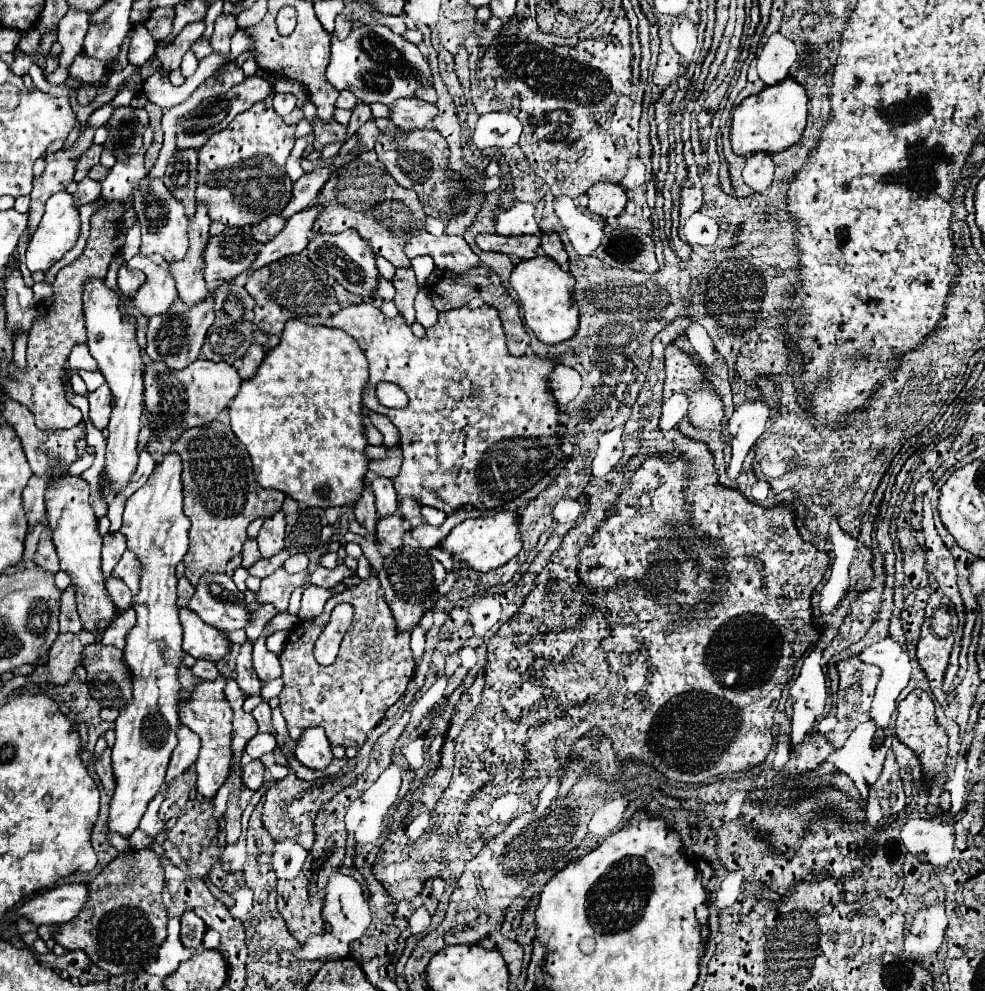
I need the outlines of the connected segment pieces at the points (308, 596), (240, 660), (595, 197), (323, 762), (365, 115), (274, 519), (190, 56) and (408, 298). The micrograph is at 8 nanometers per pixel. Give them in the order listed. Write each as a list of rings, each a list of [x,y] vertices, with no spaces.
[[[308,584],[304,594],[302,594],[302,608],[298,612],[298,618],[300,620],[312,620],[316,616],[322,614],[324,610],[324,604],[326,600],[332,596],[332,594],[340,594],[344,592],[344,584],[336,584],[334,588],[322,588],[322,586],[316,586],[316,584]]]
[[[246,640],[240,646],[240,650],[238,650],[238,658],[236,658],[236,682],[238,682],[238,688],[246,696],[258,694],[260,688],[262,688],[262,684],[256,678],[256,672],[252,668],[252,642],[250,640]]]
[[[602,182],[594,184],[588,190],[588,210],[602,218],[618,216],[626,208],[626,202],[628,202],[626,192],[618,184]]]
[[[312,728],[312,730],[304,732],[304,738],[300,738],[300,742],[296,742],[294,756],[300,764],[304,764],[306,768],[312,768],[312,770],[324,770],[334,760],[332,746],[330,746],[324,730],[320,730],[320,728]]]
[[[358,104],[354,110],[352,110],[352,118],[350,118],[350,124],[348,124],[348,136],[352,136],[364,122],[368,122],[372,118],[372,112],[370,112],[370,106],[368,104]]]
[[[282,512],[266,518],[266,522],[264,522],[264,526],[260,528],[260,534],[258,534],[258,546],[260,546],[262,558],[272,558],[274,554],[278,554],[286,548],[284,528],[286,528],[286,522],[284,522]]]
[[[190,50],[190,52],[184,56],[182,64],[180,64],[182,76],[184,76],[184,78],[190,78],[190,76],[196,72],[196,68],[198,68],[198,58],[196,58],[196,54]]]
[[[396,268],[396,276],[394,276],[392,284],[396,288],[394,304],[396,304],[398,312],[406,318],[408,324],[414,324],[414,316],[416,316],[414,298],[416,298],[416,294],[420,290],[418,280],[414,276],[414,270],[412,268]]]

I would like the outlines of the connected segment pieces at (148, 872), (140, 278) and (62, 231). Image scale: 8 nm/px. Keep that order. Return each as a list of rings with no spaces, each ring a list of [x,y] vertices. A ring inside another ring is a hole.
[[[150,848],[118,854],[88,884],[88,906],[56,934],[56,942],[66,950],[82,950],[108,974],[136,974],[156,960],[160,944],[166,940],[166,908],[162,902],[164,868]]]
[[[124,264],[118,270],[118,286],[120,286],[124,296],[136,294],[144,282],[146,282],[146,274],[144,272],[138,272],[138,270],[130,270],[128,272],[128,268],[124,268]]]
[[[58,192],[48,198],[46,202],[46,212],[40,220],[40,226],[36,234],[32,236],[28,250],[26,250],[26,266],[30,272],[36,270],[48,270],[54,262],[58,262],[70,248],[74,248],[76,240],[80,234],[80,216],[78,216],[78,206],[74,204],[74,196],[64,192]]]

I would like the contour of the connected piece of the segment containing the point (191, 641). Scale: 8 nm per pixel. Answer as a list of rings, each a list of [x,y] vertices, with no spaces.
[[[180,608],[178,614],[180,614],[182,628],[184,628],[182,650],[186,654],[216,662],[228,652],[230,640],[220,630],[204,624],[202,618],[190,608]]]

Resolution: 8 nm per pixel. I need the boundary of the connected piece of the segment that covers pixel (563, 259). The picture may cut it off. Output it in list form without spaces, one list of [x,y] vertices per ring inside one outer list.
[[[544,232],[544,234],[542,234],[542,248],[544,248],[546,256],[550,256],[552,260],[556,260],[560,266],[568,262],[568,256],[566,256],[564,246],[562,246],[562,242],[560,242],[560,236],[558,236],[556,232],[550,232],[550,234]]]

